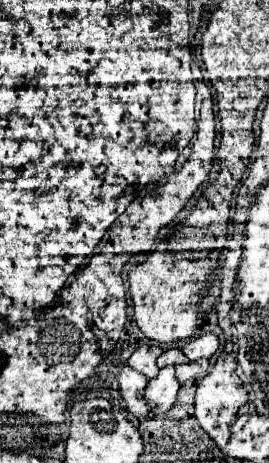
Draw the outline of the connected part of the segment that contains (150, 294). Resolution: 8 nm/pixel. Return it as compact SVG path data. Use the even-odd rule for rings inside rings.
M154 251L148 255L146 263L136 265L128 273L130 297L134 305L134 321L140 331L158 343L174 343L196 333L200 321L200 305L210 289L208 271L214 265L204 265L204 261L176 259L170 251Z

